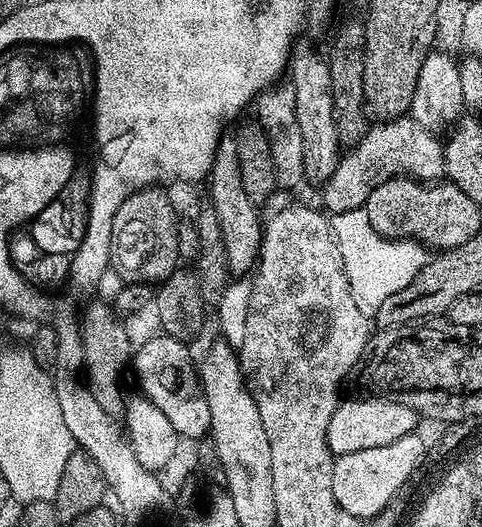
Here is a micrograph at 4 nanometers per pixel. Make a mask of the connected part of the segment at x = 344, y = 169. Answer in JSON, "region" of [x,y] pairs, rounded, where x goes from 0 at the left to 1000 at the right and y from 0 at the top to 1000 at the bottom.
{"region":[[[851,220],[813,224],[807,231],[772,237],[757,266],[710,294],[683,342],[670,347],[668,389],[687,406],[726,398],[751,398],[768,366],[784,351],[799,349],[822,334],[863,342],[911,342],[921,336],[917,268],[909,269],[896,249],[880,243],[865,226]]]}

